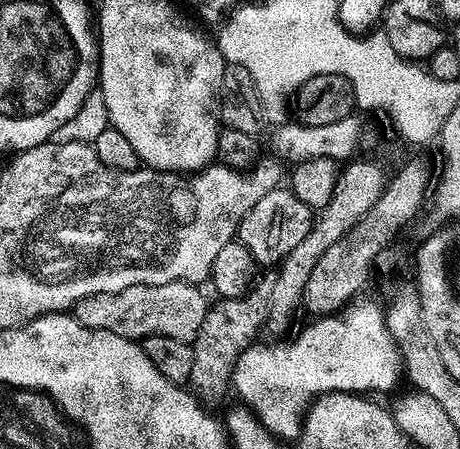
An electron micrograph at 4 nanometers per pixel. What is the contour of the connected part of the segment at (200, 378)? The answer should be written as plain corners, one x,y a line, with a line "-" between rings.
260,288
250,290
241,298
221,298
206,309
203,324
199,324
199,332
191,343
195,361
188,380
192,393
202,406
213,408
216,402
224,400
225,393
230,393
235,364
245,349
258,341
257,333
268,320
269,296

